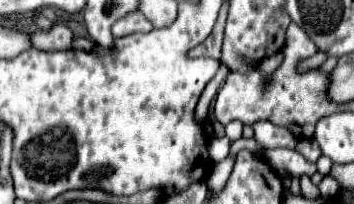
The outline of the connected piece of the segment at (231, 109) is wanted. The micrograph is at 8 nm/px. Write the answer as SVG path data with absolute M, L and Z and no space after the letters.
M294 22L286 30L286 42L282 52L284 62L270 76L264 76L260 70L252 70L248 74L236 74L236 72L228 74L214 102L214 116L218 122L228 124L232 120L240 120L244 126L250 126L254 122L268 120L276 126L288 128L296 138L312 138L318 122L318 108L338 108L334 102L328 102L324 98L326 96L324 86L328 84L328 74L322 74L318 70L310 70L304 74L296 72L298 62L312 56L312 52L316 52L316 46Z

